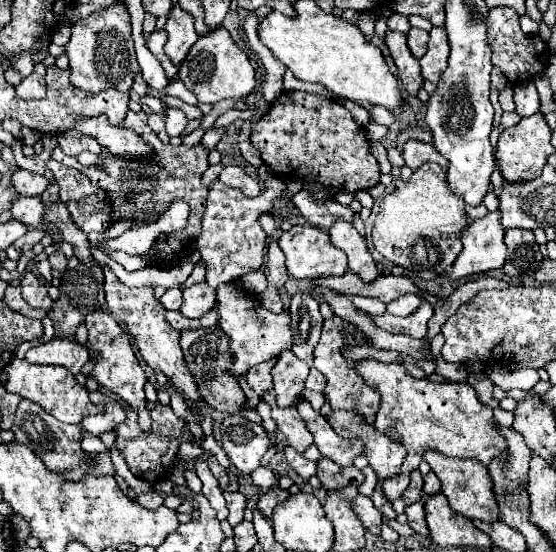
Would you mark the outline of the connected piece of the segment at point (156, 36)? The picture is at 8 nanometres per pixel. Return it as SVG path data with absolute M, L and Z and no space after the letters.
M159 28L159 30L153 30L151 32L151 36L147 38L147 48L151 50L151 54L161 62L161 66L165 68L165 74L167 74L167 78L175 78L175 74L177 74L177 68L173 68L173 64L169 62L169 58L165 56L165 52L163 52L163 46L165 46L165 42L167 42L167 32L165 32L165 28Z

